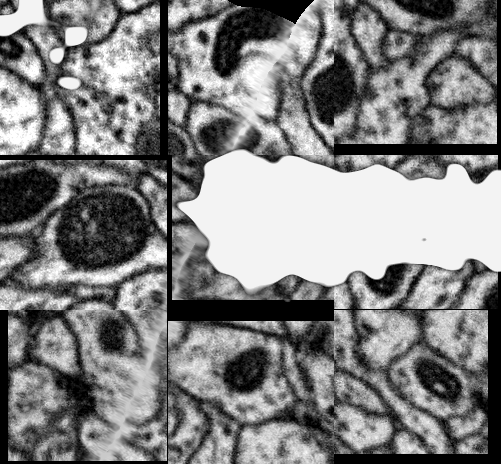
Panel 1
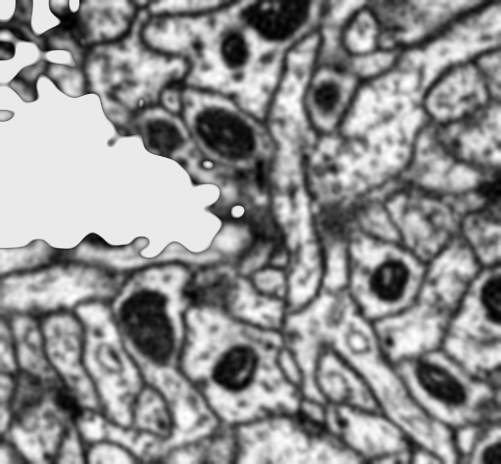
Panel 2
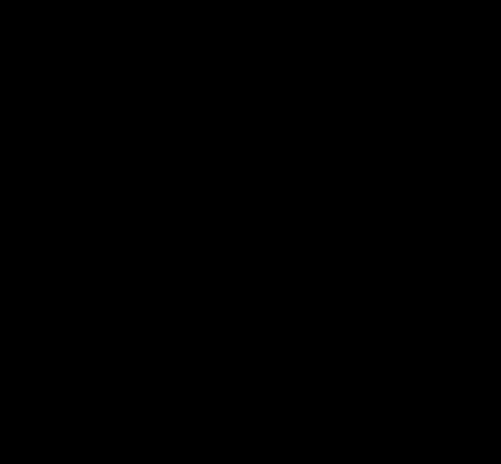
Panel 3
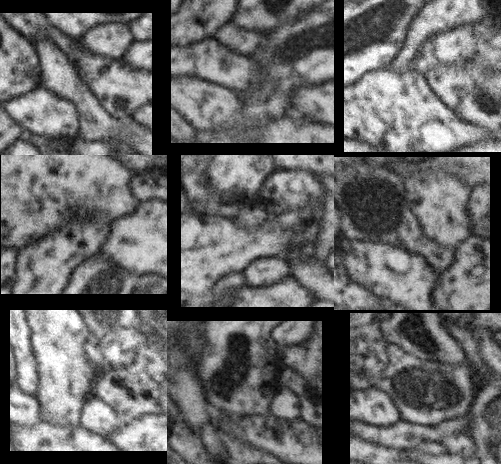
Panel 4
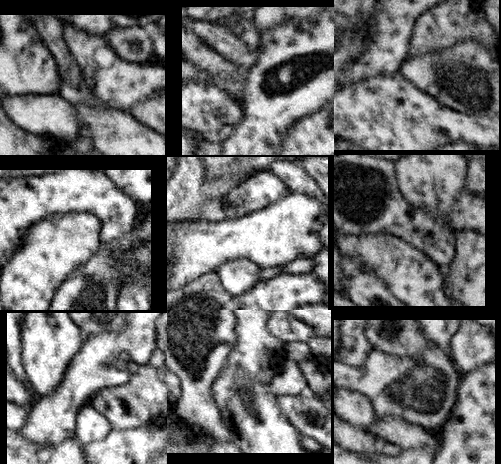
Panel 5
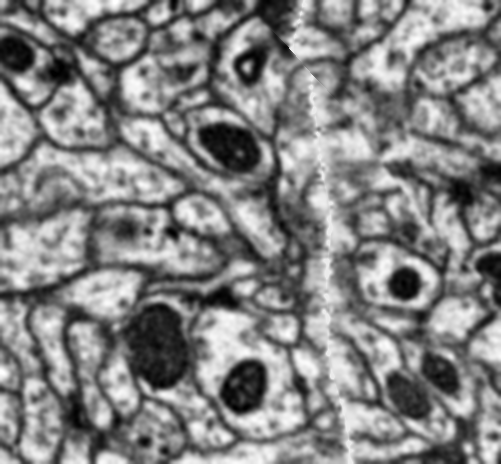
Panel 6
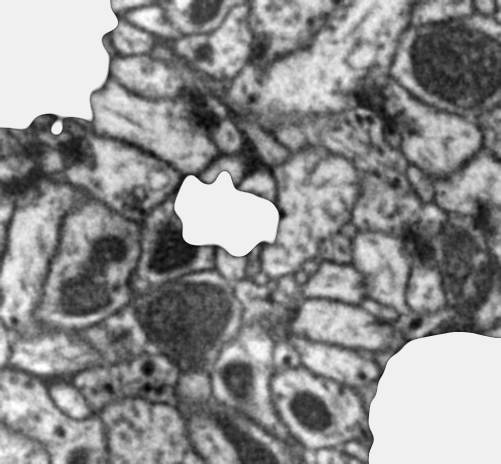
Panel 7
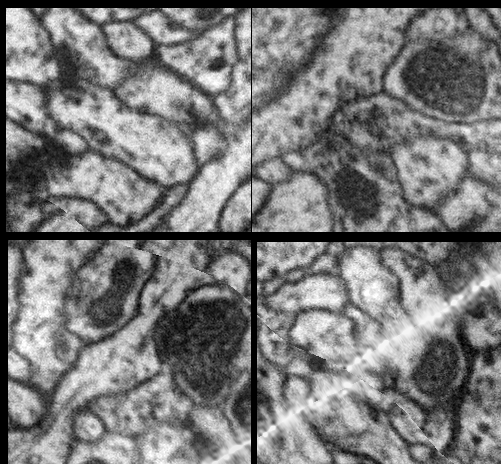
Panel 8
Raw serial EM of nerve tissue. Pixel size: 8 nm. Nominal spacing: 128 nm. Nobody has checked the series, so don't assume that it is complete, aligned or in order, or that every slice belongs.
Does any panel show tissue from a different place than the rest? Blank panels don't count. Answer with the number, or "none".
none

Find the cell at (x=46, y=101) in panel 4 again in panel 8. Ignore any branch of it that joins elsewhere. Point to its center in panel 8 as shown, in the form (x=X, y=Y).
(x=25, y=104)

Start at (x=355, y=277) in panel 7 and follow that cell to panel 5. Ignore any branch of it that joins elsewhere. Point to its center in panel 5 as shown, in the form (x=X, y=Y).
(x=263, y=357)

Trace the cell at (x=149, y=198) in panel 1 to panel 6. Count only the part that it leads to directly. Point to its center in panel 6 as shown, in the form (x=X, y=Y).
(x=204, y=216)

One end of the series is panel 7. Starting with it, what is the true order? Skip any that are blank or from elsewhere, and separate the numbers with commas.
7, 8, 5, 4, 6, 2, 1

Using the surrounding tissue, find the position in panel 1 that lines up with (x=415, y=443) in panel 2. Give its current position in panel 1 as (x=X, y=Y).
(x=404, y=427)

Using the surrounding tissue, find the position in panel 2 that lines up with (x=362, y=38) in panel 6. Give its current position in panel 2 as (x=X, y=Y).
(x=371, y=55)

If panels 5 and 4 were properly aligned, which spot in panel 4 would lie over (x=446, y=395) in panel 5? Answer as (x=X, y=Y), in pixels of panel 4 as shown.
(x=469, y=388)

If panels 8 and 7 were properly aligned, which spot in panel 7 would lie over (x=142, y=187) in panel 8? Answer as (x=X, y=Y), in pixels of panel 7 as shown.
(x=150, y=180)

